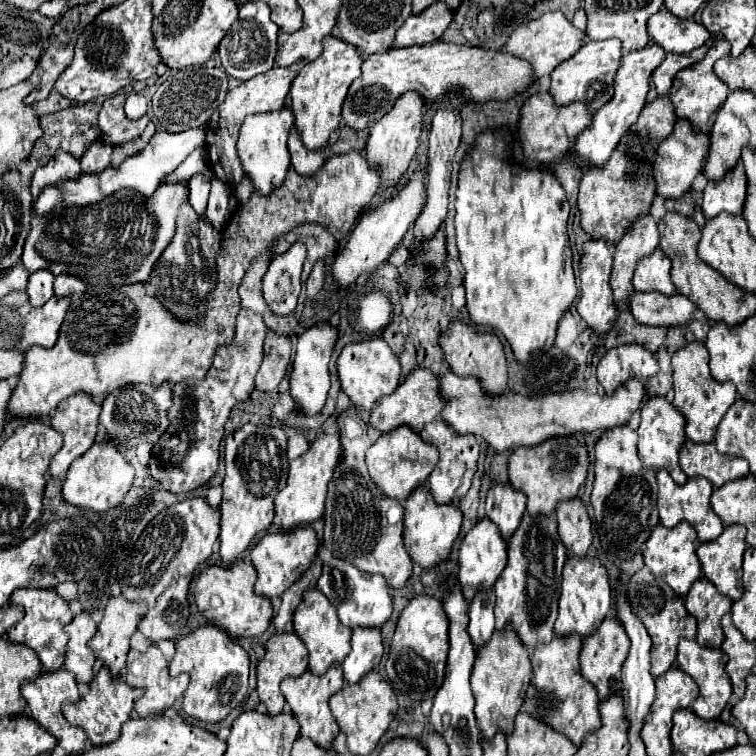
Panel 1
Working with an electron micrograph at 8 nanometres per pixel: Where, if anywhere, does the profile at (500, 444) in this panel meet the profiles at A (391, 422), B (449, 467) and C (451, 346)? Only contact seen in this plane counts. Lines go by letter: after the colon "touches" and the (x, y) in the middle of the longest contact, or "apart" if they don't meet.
A: touches (440, 397)
B: touches (456, 431)
C: touches (479, 384)

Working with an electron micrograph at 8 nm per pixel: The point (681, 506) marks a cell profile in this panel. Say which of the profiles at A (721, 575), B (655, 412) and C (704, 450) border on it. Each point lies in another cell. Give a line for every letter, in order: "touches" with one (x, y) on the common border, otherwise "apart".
A: touches (715, 538)
B: touches (672, 477)
C: touches (705, 479)

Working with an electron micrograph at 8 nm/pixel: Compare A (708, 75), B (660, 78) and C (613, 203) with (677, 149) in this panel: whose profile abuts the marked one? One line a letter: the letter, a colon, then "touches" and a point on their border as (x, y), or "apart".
A: touches (693, 125)
B: apart
C: touches (654, 178)

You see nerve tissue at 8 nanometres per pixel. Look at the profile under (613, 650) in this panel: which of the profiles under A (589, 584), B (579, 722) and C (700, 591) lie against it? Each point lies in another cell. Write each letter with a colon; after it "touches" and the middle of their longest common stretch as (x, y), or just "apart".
A: touches (597, 628)
B: touches (585, 677)
C: apart

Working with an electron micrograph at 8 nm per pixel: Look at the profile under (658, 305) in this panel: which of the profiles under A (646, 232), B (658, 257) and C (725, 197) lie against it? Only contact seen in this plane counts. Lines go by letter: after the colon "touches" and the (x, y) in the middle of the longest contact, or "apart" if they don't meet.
A: touches (629, 299)
B: touches (656, 291)
C: apart

